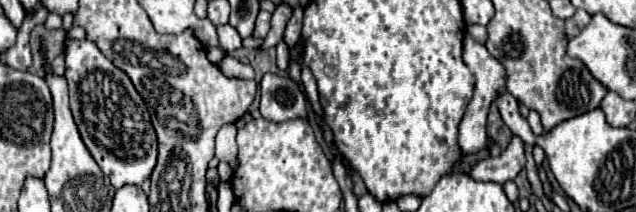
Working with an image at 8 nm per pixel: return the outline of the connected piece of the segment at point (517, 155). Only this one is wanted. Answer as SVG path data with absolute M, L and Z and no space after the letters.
M515 135L509 143L509 147L499 157L487 157L481 161L475 161L471 171L467 171L469 177L475 181L491 181L503 185L505 181L511 181L517 177L517 173L525 165L523 155L523 141Z

